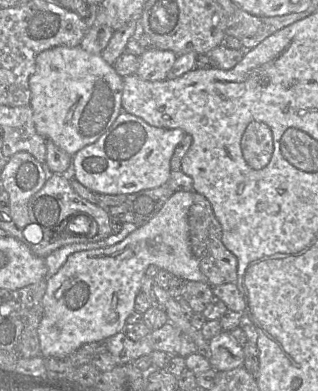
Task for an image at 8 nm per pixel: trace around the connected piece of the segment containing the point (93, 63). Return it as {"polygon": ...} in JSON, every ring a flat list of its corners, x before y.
{"polygon":[[79,45,39,53,29,86,36,131,72,156,97,141,123,111,123,78,101,54,89,53]]}

